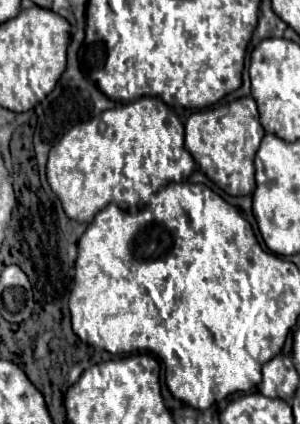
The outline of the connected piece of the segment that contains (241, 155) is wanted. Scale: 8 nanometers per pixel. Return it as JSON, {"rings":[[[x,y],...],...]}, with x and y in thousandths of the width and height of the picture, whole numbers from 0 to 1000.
{"rings":[[[803,229],[803,233],[763,238],[763,243],[643,267],[617,290],[617,351],[643,366],[663,399],[730,446],[743,446],[750,455],[783,460],[783,465],[837,460],[850,450],[850,389],[843,389],[843,375],[850,375],[850,361],[863,351],[863,337],[870,337],[877,318],[883,318],[883,309],[863,290],[863,267],[857,267],[857,248],[850,248],[843,229]]]}

